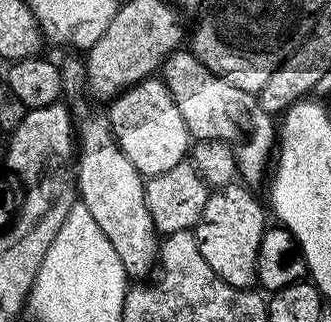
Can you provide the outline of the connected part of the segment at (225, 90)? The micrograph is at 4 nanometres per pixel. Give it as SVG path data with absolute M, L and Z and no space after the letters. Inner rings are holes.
M187 48L174 50L164 60L161 80L169 88L181 116L185 119L185 124L191 130L192 139L221 140L235 144L242 136L243 130L247 130L243 143L237 146L238 177L248 187L258 187L258 182L262 178L264 181L268 173L269 163L277 146L276 123L272 115L267 114L265 108L261 108L258 97L241 88L233 88L233 84L229 84L227 80L221 80L215 74L211 74L209 68L198 62Z

